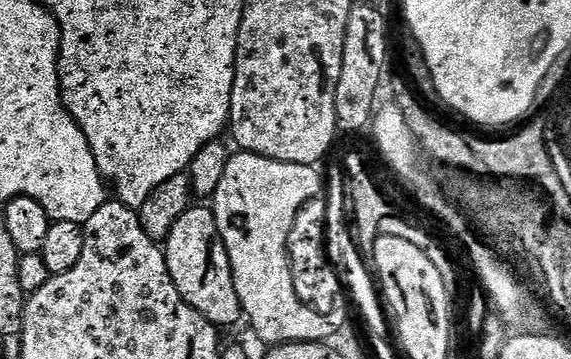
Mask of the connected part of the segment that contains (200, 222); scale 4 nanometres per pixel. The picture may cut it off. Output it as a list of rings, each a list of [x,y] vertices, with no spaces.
[[[193,205],[186,213],[182,213],[174,229],[170,229],[170,237],[162,250],[178,293],[182,293],[182,297],[194,310],[202,313],[206,321],[213,323],[217,329],[225,329],[244,319],[242,301],[238,301],[238,289],[234,289],[230,257],[226,253],[216,213],[211,206]]]

